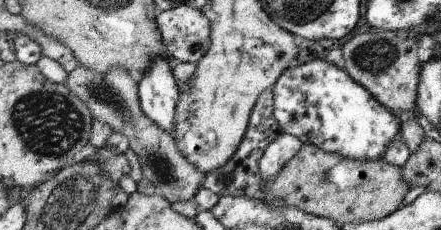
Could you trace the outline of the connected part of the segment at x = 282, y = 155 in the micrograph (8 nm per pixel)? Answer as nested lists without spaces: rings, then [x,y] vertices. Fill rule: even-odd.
[[[280,133],[266,147],[259,160],[262,185],[265,185],[267,181],[271,181],[271,177],[275,177],[275,173],[279,169],[283,169],[283,165],[287,165],[287,162],[295,157],[297,151],[301,149],[301,145],[301,141],[294,135]]]

